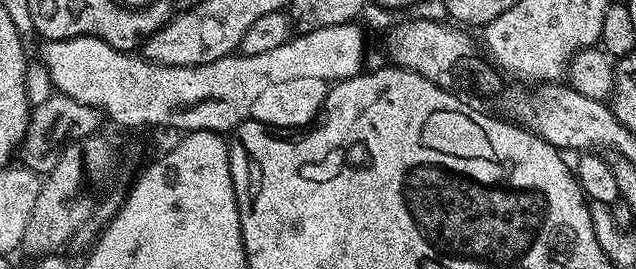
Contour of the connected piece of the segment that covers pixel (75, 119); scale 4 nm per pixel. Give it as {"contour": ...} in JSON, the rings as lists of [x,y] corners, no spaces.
{"contour":[[[55,93],[43,105],[32,108],[29,124],[19,148],[19,159],[24,166],[29,167],[38,177],[48,175],[55,165],[59,165],[61,150],[70,143],[78,143],[89,135],[98,134],[97,127],[103,123],[101,112],[91,105],[83,105],[66,95]]]}

